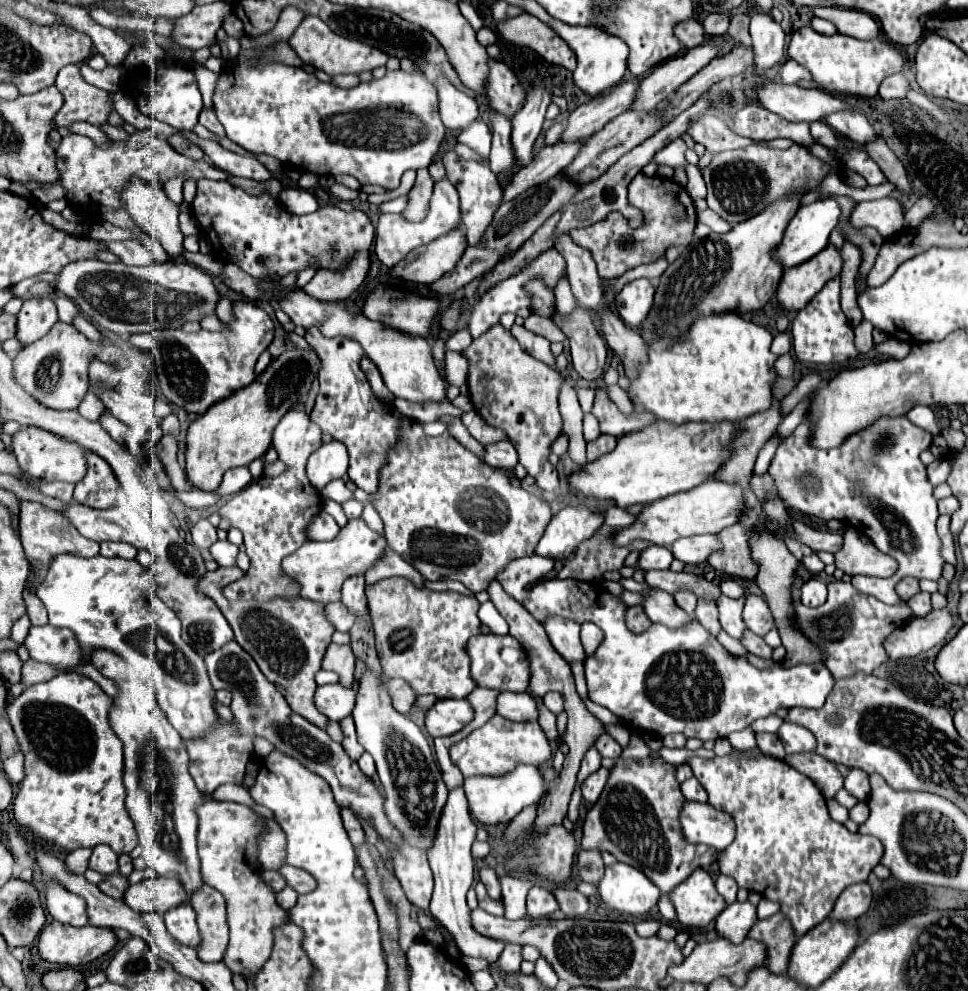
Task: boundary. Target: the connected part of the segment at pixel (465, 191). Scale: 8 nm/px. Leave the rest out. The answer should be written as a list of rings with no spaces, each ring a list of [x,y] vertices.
[[[447,151],[445,153],[443,165],[445,165],[445,171],[447,171],[447,179],[455,185],[455,189],[459,193],[461,221],[463,221],[463,227],[465,227],[467,241],[469,243],[477,243],[477,241],[481,241],[485,229],[489,227],[489,221],[491,221],[493,213],[501,205],[501,185],[499,185],[495,173],[489,169],[487,163],[461,159],[455,151]]]

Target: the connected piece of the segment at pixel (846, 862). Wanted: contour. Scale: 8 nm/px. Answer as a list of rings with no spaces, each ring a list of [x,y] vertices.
[[[725,755],[713,759],[689,757],[685,763],[709,793],[709,803],[731,813],[737,823],[735,841],[725,851],[721,851],[717,861],[721,873],[733,877],[739,887],[779,903],[781,913],[791,921],[795,937],[803,937],[809,929],[827,919],[839,893],[853,883],[867,881],[869,873],[879,863],[883,853],[881,841],[869,835],[851,833],[845,825],[833,821],[827,813],[825,797],[817,785],[785,761],[767,755],[759,759],[737,759]]]

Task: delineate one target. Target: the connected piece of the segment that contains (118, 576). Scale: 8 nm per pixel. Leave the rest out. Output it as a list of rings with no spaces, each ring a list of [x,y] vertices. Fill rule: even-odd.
[[[65,553],[65,557],[57,557],[49,565],[49,571],[37,585],[35,595],[43,601],[49,613],[49,625],[73,629],[83,649],[113,649],[137,671],[145,673],[145,669],[149,669],[149,679],[155,685],[159,705],[167,713],[169,723],[181,733],[183,739],[201,739],[219,719],[215,713],[215,689],[209,681],[203,657],[199,657],[197,651],[181,639],[181,621],[153,589],[157,589],[157,585],[153,583],[151,573],[145,571],[135,559],[105,559],[103,555],[77,557]]]

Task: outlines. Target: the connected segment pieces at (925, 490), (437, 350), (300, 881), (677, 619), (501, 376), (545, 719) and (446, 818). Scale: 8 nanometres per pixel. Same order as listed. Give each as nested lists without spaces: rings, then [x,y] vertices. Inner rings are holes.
[[[907,417],[881,419],[869,429],[849,437],[837,449],[813,449],[807,445],[807,437],[809,423],[805,421],[779,445],[771,461],[769,475],[783,503],[825,521],[839,519],[851,523],[867,535],[879,551],[885,551],[899,563],[895,575],[887,579],[855,575],[853,587],[893,605],[901,601],[895,593],[895,585],[901,577],[939,579],[945,559],[941,557],[941,539],[935,531],[935,521],[939,517],[937,499],[933,497],[933,485],[927,481],[925,465],[919,459],[919,453],[929,449],[933,437]],[[805,473],[813,473],[819,485],[801,489],[797,481]]]
[[[439,333],[439,339],[433,343],[433,359],[435,361],[443,361],[445,359],[445,339],[449,337],[451,333]]]
[[[285,865],[285,867],[281,869],[281,873],[283,873],[287,885],[291,885],[297,893],[311,893],[311,891],[315,891],[315,887],[317,887],[317,881],[315,881],[307,871],[303,871],[303,869]]]
[[[661,589],[643,591],[643,595],[645,595],[643,609],[653,623],[667,625],[669,629],[681,629],[691,623],[691,617],[675,605],[673,595],[669,595]]]
[[[499,323],[487,329],[487,333],[481,337],[473,339],[473,343],[463,349],[461,355],[469,361],[467,387],[475,411],[487,425],[499,427],[511,439],[519,453],[519,463],[531,477],[535,477],[541,489],[557,489],[559,475],[557,469],[549,463],[549,455],[551,443],[563,431],[563,419],[557,407],[559,391],[563,385],[561,373],[525,353],[511,331]]]
[[[529,687],[527,688],[526,692],[532,696],[532,698],[537,702],[538,709],[539,709],[539,718],[538,723],[542,727],[543,731],[545,732],[547,738],[549,740],[557,740],[558,739],[558,731],[556,727],[556,715],[550,712],[542,702],[542,699],[536,696],[533,696]]]
[[[461,787],[451,789],[447,803],[441,811],[441,819],[437,825],[437,835],[435,835],[435,843],[433,847],[427,851],[429,855],[429,865],[433,869],[435,875],[435,891],[433,891],[433,899],[431,899],[431,915],[437,917],[447,931],[453,935],[461,955],[465,957],[479,957],[485,959],[489,969],[493,969],[497,965],[499,955],[503,953],[505,943],[479,935],[473,929],[471,923],[471,909],[467,907],[465,895],[469,891],[469,887],[473,885],[473,857],[471,857],[471,845],[475,841],[475,831],[477,825],[469,815],[469,807],[467,807],[467,799]]]

